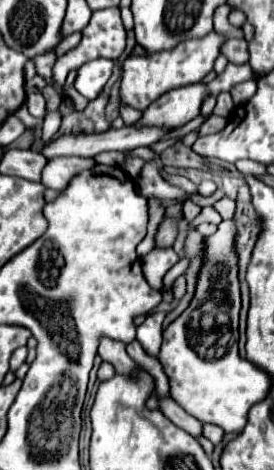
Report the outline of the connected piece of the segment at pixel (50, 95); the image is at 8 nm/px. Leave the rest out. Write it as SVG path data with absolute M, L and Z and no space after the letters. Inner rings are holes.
M51 86L43 88L43 96L45 96L45 100L47 100L47 112L53 112L53 110L57 110L57 108L59 108L61 98L59 98L59 94L57 94Z

